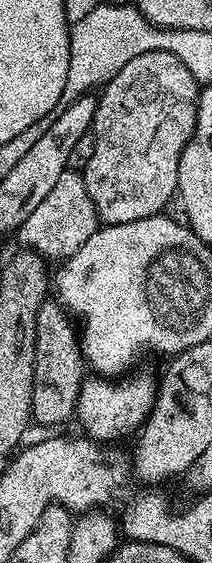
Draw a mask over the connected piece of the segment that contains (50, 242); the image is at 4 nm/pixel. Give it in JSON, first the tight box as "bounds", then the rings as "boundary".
{"bounds":[17,169,100,261],"boundary":[[[67,169],[60,173],[56,185],[48,192],[48,197],[28,213],[28,221],[24,221],[18,228],[17,238],[22,238],[21,246],[34,251],[47,260],[65,261],[96,233],[100,226],[100,220],[96,209],[92,205],[92,197],[88,197],[88,189],[84,185],[81,174]]]}

